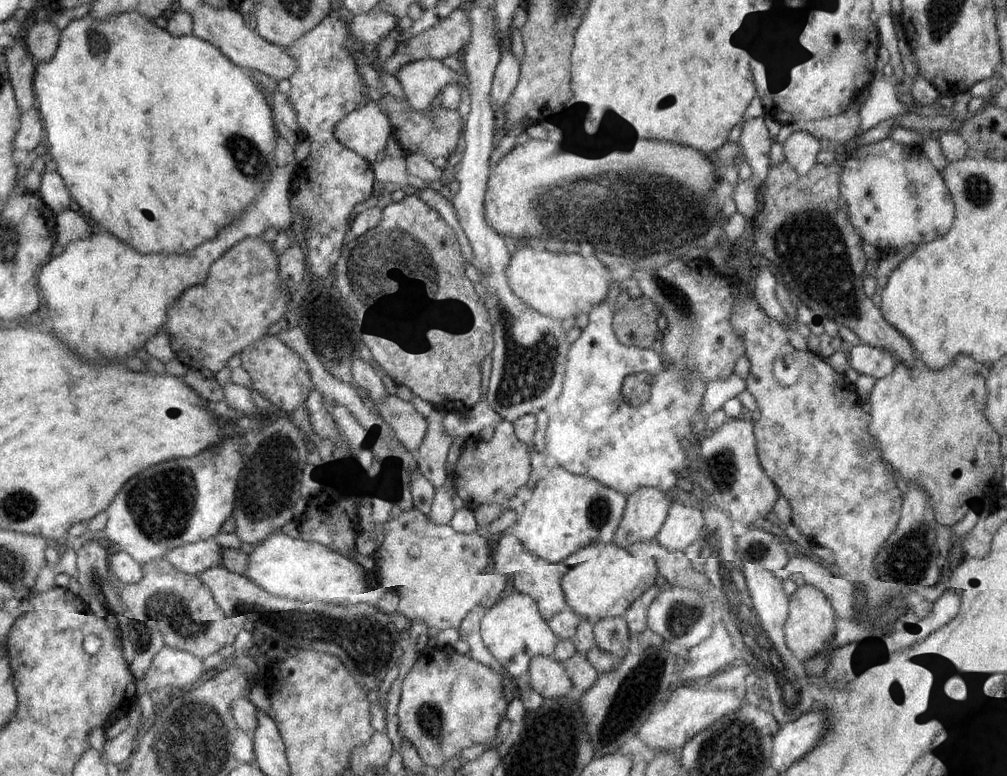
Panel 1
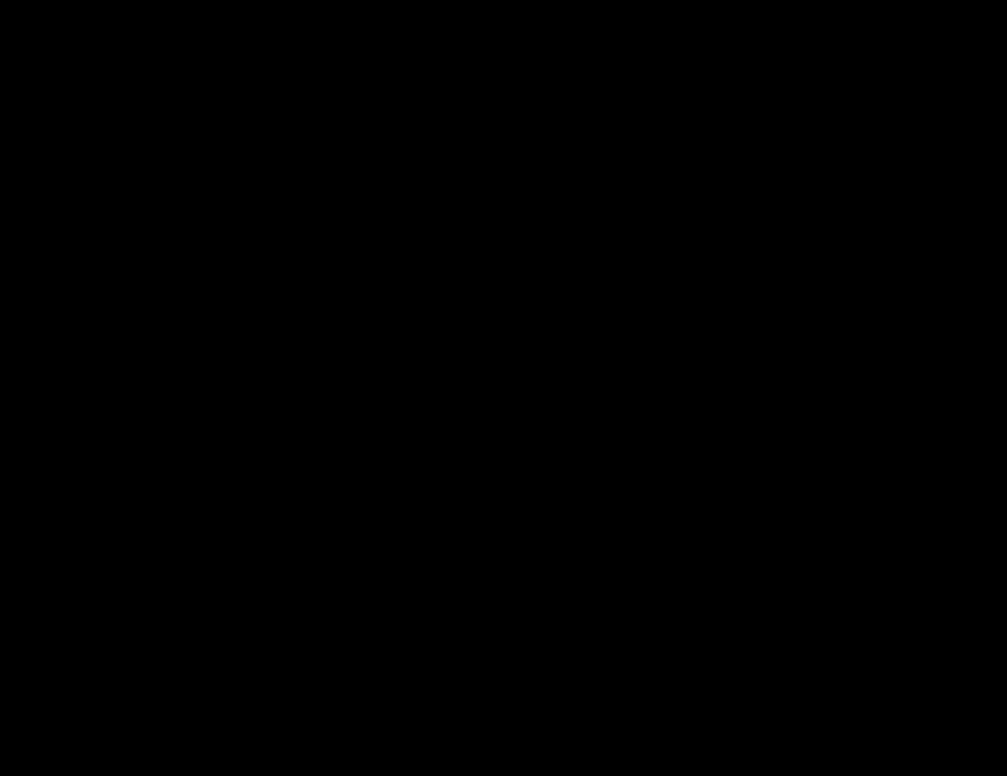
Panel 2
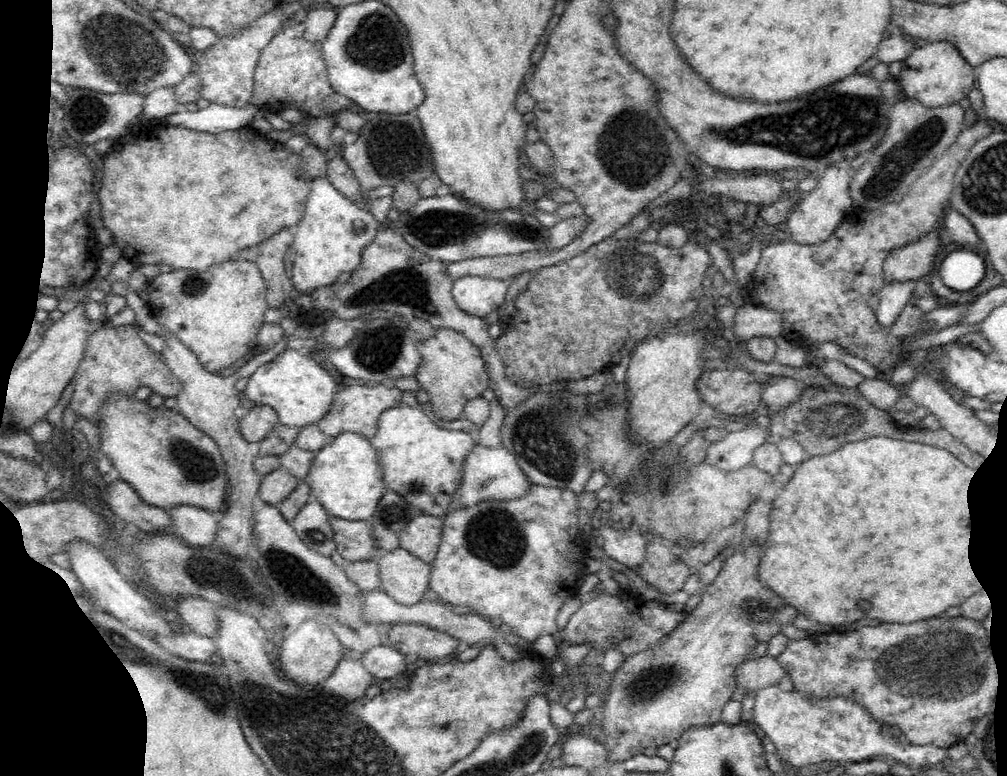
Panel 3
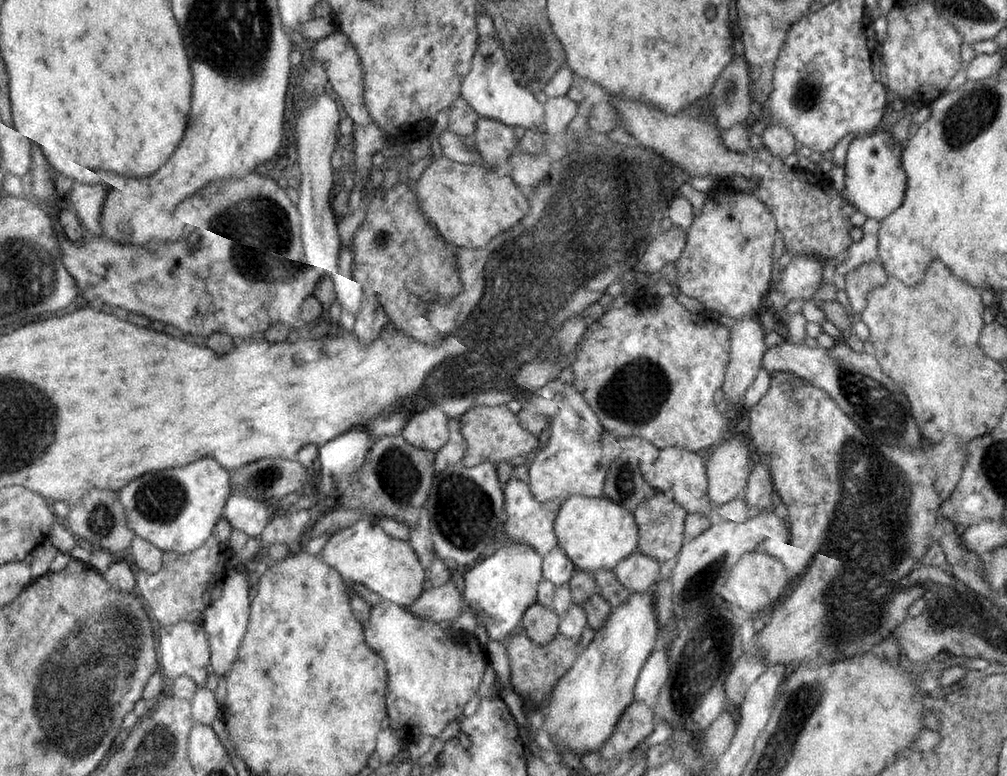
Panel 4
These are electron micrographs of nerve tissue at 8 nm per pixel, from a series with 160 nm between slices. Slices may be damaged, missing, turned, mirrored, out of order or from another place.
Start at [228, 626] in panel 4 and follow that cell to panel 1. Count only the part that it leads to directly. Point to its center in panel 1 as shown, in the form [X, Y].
[269, 747]

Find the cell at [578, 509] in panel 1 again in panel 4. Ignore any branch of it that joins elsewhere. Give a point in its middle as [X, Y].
[585, 439]

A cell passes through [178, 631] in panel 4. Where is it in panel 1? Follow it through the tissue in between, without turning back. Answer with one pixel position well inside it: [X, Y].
[170, 668]

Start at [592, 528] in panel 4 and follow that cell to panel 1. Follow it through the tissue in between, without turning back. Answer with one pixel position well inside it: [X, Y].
[604, 586]

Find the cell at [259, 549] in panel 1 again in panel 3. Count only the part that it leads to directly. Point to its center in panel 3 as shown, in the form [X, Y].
[330, 239]

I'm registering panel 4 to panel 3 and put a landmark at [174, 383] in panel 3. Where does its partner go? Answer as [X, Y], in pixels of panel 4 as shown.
[498, 724]

